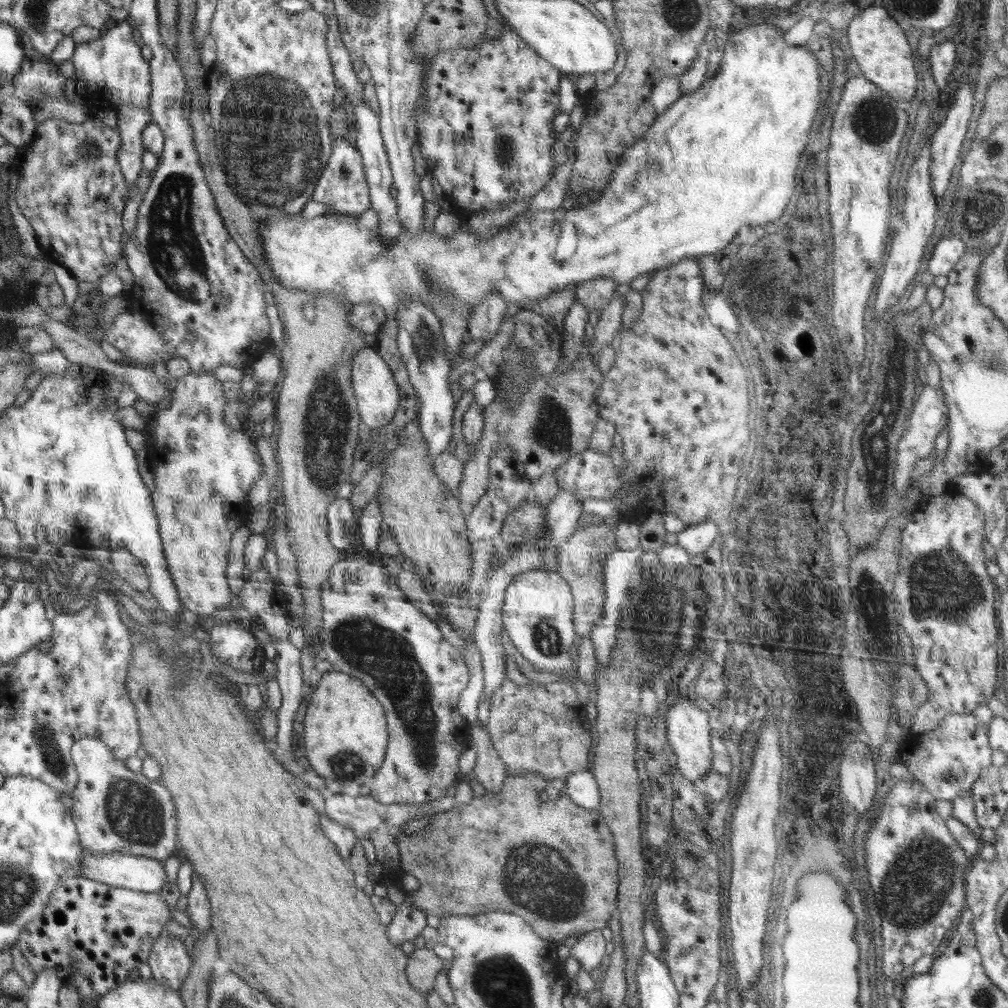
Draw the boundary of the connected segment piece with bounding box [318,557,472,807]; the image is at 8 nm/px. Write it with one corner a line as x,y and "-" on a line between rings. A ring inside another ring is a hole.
360,557
342,558
330,572
320,590
323,614
318,649
326,653
332,671
349,674
366,684
380,700
387,722
386,756
369,783
369,795
384,804
413,804
414,807
446,796
450,784
460,776
458,759
468,748
472,730
459,711
459,698
469,681
469,670
461,652
446,642
437,624
416,606
392,598
390,582
393,579
385,565
370,564

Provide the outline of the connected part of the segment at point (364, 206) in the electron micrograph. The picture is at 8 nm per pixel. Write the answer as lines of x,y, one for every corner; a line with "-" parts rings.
348,138
336,139
333,150
323,174
313,190
312,199
326,204
331,214
352,214
360,217
370,206
369,187
363,172
363,158
357,145
353,146

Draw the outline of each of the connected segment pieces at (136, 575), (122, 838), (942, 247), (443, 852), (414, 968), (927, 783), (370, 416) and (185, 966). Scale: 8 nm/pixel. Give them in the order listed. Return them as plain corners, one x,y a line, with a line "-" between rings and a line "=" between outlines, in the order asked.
126,549
110,551
110,559
106,562
114,569
124,582
130,584
136,591
142,593
150,588
149,575
141,560
=
84,737
79,742
73,745
72,759
77,769
79,782
77,788
70,797
73,799
72,814
77,821
78,834
80,835
81,845
88,849
91,853
122,853
131,854
134,856
146,856
158,861
166,860
168,856
172,856
172,852
176,850
176,823
177,812
174,801
172,800
168,787
164,786
159,780
150,780
146,778
140,771
134,772
117,758
113,757
113,750
101,742
101,739
96,737
=
948,236
935,245
932,256
928,260
928,268
925,270
935,277
947,276
954,265
960,261
964,252
966,249
962,240
958,236
=
536,772
526,774
507,774
500,792
486,792
481,797
475,797
470,804
455,805
448,811
440,812
436,816
430,816
429,823
422,829
406,835
400,831
395,836
396,846
401,854
401,871
412,874
420,882
418,890
411,892
411,903
438,918
446,918
450,915
477,915
488,911
510,911
517,914
540,938
555,943
564,941
569,936
577,938
587,932
602,931
607,926
614,912
617,911
617,894
619,891
618,861
615,857
614,837
607,820
598,810
588,810
578,806
573,800
561,793
556,800
549,800
543,796
541,788
545,788
544,777
=
416,948
407,956
405,968
407,981
412,988
427,996
433,990
434,980
442,966
444,966
442,958
432,949
=
972,713
946,714
936,730
917,734
914,744
904,745
901,760
932,796
940,800
953,801
965,792
971,792
972,785
978,780
982,769
991,766
993,751
989,745
988,729
988,724
982,723
=
375,346
361,348
352,359
352,389
356,397
362,430
378,430
392,422
399,401
398,385
388,363
382,358
=
167,933
161,934
154,941
147,963
150,965
153,978
172,990
181,988
186,976
189,976
190,966
193,966
184,944
178,937

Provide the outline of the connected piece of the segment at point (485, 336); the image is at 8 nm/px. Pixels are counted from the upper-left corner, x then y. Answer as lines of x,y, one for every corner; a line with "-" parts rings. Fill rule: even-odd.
497,290
489,292
471,312
467,338
489,343
499,333
506,308
508,304

